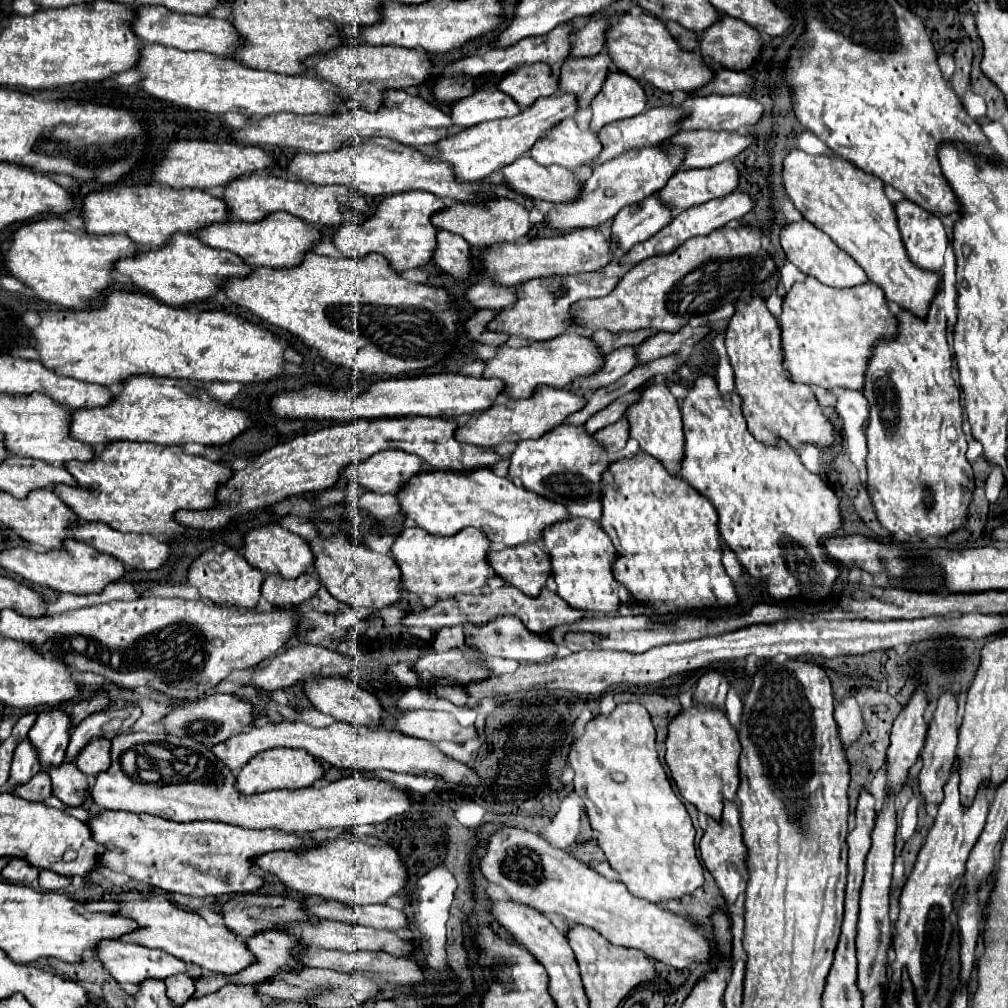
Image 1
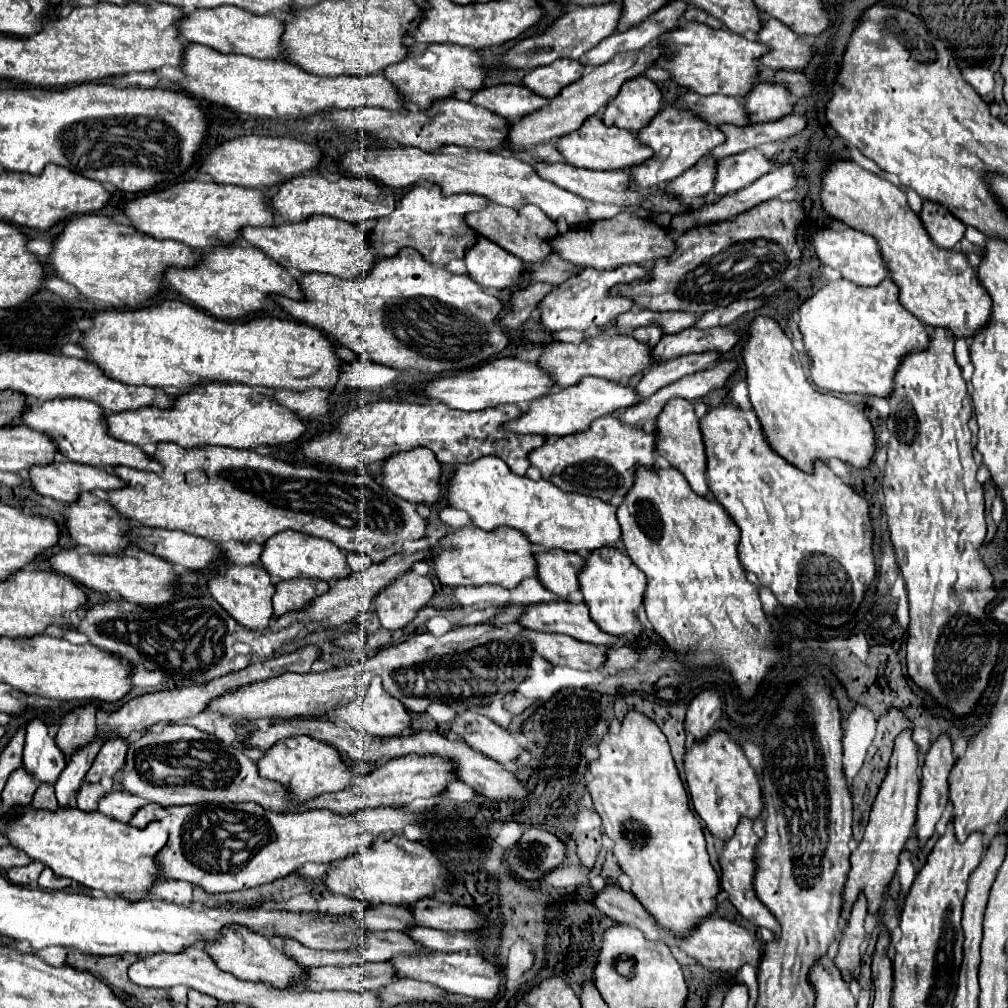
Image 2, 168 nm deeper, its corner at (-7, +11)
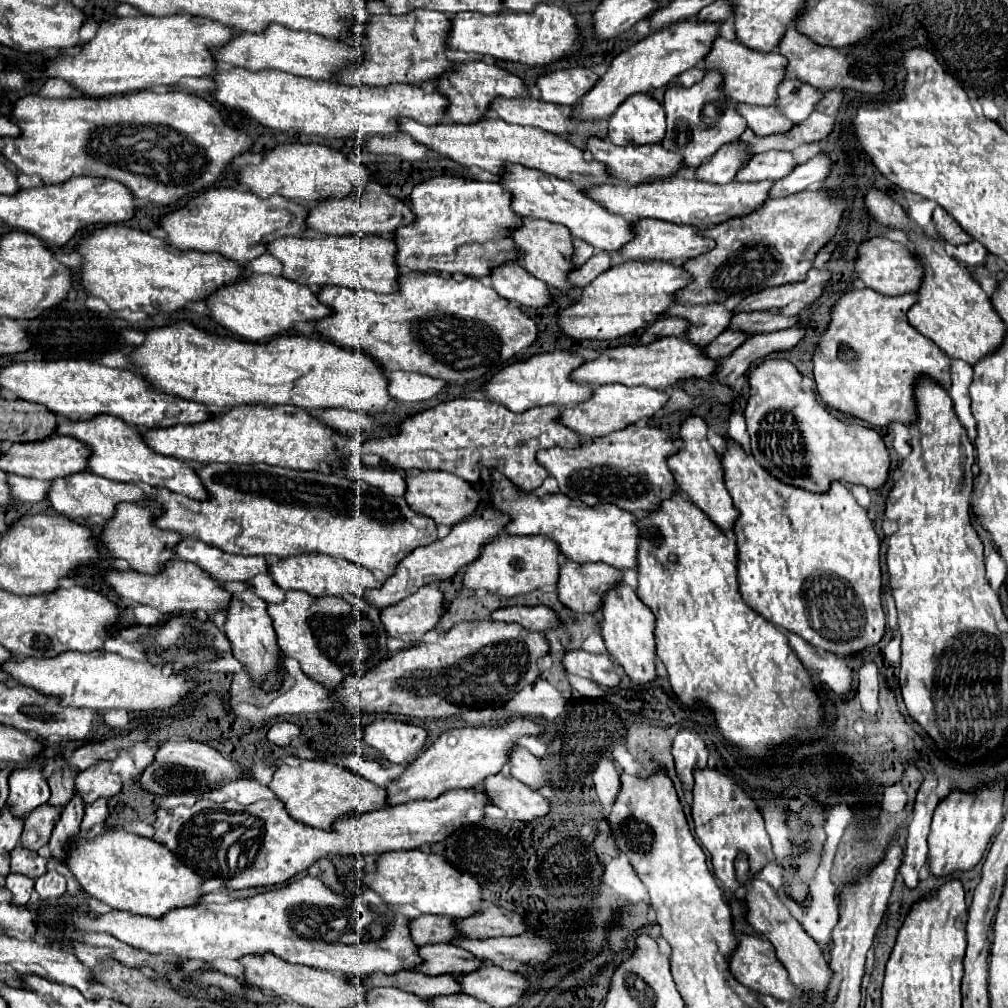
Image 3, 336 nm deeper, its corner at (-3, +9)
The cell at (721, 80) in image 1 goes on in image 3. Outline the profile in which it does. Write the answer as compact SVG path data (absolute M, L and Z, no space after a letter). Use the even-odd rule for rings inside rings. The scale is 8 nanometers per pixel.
M829 90L825 92L825 98L819 102L817 106L817 112L823 112L823 114L829 114L829 116L835 116L843 104L843 92L837 92L837 90Z

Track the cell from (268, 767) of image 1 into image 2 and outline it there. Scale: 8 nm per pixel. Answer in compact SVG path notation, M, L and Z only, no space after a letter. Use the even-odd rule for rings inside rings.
M293 736L273 744L269 750L265 750L263 758L257 762L257 768L263 778L277 780L287 786L299 802L319 796L323 792L343 790L355 782L355 776L349 774L347 766L341 762L339 752L329 744L323 744L309 736Z

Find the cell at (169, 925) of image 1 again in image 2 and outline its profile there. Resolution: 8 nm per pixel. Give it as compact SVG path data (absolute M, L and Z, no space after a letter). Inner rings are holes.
M223 928L219 932L219 940L211 940L211 944L203 944L203 950L209 952L209 956L219 964L221 970L249 982L267 982L275 988L289 988L291 980L297 978L303 972L303 966L299 966L295 960L285 956L271 940L263 938L261 934L247 932L247 928Z

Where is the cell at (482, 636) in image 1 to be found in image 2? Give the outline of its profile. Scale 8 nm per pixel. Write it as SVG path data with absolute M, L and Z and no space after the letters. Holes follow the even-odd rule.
M521 630L523 636L531 642L533 652L547 658L551 664L563 664L575 670L597 670L605 660L605 648L583 644L565 634L545 634Z

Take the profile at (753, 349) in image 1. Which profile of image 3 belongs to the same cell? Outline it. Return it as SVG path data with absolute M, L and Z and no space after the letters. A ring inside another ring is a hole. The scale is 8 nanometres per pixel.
M767 358L751 372L749 384L753 394L747 400L743 416L747 422L747 434L751 436L751 450L755 460L777 480L809 492L827 492L833 480L861 484L871 490L877 490L887 482L891 458L879 432L861 426L861 422L845 418L841 420L835 418L831 412L827 412L827 408L817 400L817 392L813 388L803 386L799 370L789 360Z

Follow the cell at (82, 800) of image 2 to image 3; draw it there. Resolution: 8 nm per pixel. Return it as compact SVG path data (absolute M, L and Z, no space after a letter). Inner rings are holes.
M99 798L95 804L85 806L85 816L83 816L83 822L81 822L81 830L89 832L95 824L105 824L107 816L109 816L107 798Z

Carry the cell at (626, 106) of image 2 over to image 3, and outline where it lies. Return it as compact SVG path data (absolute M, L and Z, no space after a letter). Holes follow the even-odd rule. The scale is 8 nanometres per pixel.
M651 94L629 96L609 120L609 140L617 146L659 144L665 138L665 110Z

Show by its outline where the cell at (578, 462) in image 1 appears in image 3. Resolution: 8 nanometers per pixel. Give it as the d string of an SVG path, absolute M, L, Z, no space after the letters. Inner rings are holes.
M627 426L625 430L611 432L607 436L601 436L593 442L587 442L579 448L565 450L565 448L547 448L537 454L537 460L549 470L549 474L559 482L559 488L565 496L577 498L585 502L587 506L595 504L615 504L627 512L637 510L657 510L663 500L671 498L679 488L675 484L675 478L667 466L667 458L671 454L677 454L677 448L673 440L659 428L639 428L639 426Z

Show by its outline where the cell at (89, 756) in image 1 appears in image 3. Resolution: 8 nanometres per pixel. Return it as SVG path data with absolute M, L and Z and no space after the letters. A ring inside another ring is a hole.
M97 762L75 776L75 792L83 798L83 804L93 804L97 798L111 798L119 790L121 778L111 770L111 762Z

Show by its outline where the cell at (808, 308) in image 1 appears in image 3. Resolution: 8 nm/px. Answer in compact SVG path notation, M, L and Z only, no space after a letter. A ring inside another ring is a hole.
M871 288L851 290L839 298L831 312L831 324L827 332L819 340L819 348L813 356L813 374L817 382L817 390L821 400L851 416L869 422L875 428L887 428L893 422L901 422L905 426L917 420L917 402L915 402L915 384L919 378L927 376L935 380L945 390L951 388L949 376L949 356L935 346L929 338L919 334L907 320L907 310L917 302L917 294L903 296L885 296Z

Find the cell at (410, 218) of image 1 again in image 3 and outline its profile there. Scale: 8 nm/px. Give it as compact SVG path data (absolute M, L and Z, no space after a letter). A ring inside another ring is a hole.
M437 176L413 188L411 210L417 216L415 222L395 232L397 264L403 272L447 272L483 278L503 264L519 264L521 254L517 254L519 248L509 234L521 226L521 218L511 210L511 192L501 184L463 176Z

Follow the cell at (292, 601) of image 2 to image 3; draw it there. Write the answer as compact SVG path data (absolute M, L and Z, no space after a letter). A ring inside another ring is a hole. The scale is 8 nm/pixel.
M287 592L285 602L269 604L267 612L273 620L281 652L295 658L303 674L327 690L335 690L335 686L351 674L363 676L389 658L387 630L379 622L379 608L369 602L349 602L339 596L311 598L307 592Z

